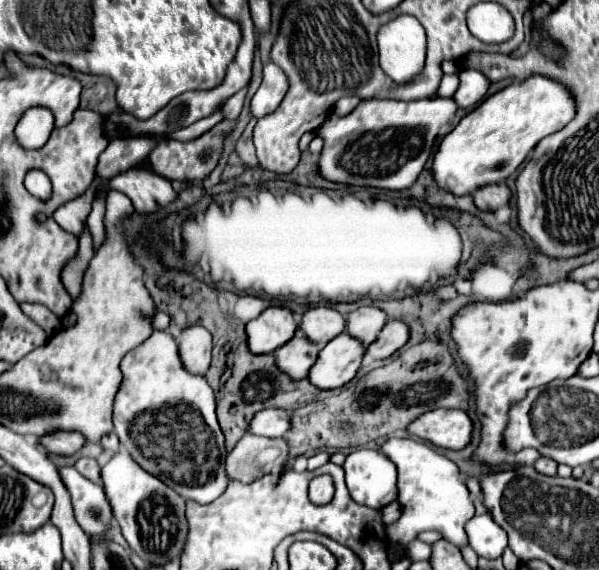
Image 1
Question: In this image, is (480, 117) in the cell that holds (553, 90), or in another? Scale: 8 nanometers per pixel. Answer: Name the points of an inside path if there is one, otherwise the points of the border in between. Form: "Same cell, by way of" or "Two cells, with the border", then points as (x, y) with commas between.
Same cell, by way of (528, 116)

